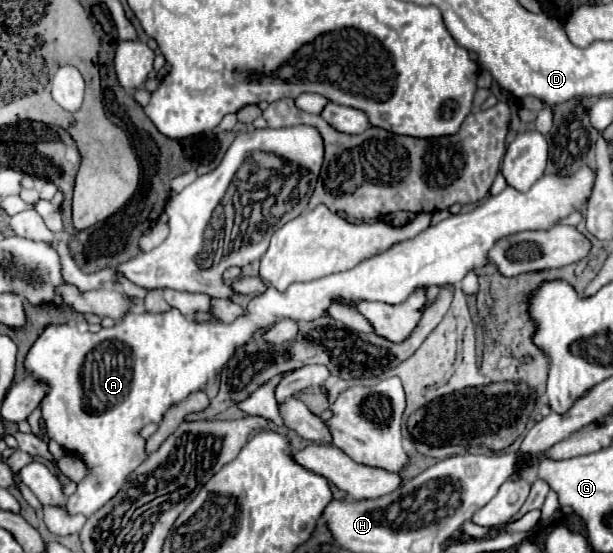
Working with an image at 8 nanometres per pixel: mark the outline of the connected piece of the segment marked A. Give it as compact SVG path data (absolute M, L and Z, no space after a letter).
M583 165L573 175L543 175L539 181L535 181L535 185L527 193L507 187L499 195L489 195L469 213L451 215L449 219L427 227L417 237L395 243L387 251L361 261L357 267L349 271L333 273L307 283L295 283L289 285L287 291L277 291L275 287L267 285L267 289L261 295L253 297L247 303L245 313L239 315L233 323L211 323L211 321L199 323L181 315L177 309L169 309L165 313L129 311L119 323L99 333L79 331L75 325L47 325L25 355L25 371L35 381L41 381L49 387L39 403L47 437L57 441L65 451L73 453L87 467L87 475L83 477L81 483L77 483L77 491L67 499L67 513L69 515L81 513L85 517L91 517L109 499L113 499L119 493L125 479L129 477L129 473L135 471L147 459L145 439L139 435L139 431L147 423L161 423L169 407L181 403L191 393L203 389L211 379L215 379L217 373L223 369L223 365L233 357L233 353L239 347L245 347L245 343L249 343L257 331L273 327L279 319L315 321L319 317L325 317L329 305L335 303L349 309L355 309L355 305L361 301L399 305L417 289L447 287L447 285L457 287L469 271L481 269L491 263L489 249L499 239L521 231L551 229L555 223L581 209L591 197L593 181L595 173L587 165Z

